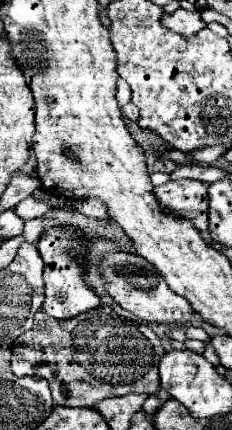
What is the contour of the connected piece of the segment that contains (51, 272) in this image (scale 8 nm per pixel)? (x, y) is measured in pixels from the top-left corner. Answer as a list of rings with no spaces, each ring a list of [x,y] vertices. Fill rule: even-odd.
[[[51,226],[47,228],[39,242],[37,248],[43,256],[45,262],[45,272],[43,272],[43,280],[45,280],[45,302],[43,302],[43,310],[53,316],[53,318],[73,318],[81,312],[87,312],[91,308],[99,308],[101,306],[101,298],[95,294],[95,290],[81,280],[85,276],[85,256],[89,250],[89,240],[87,236],[75,228],[75,226]]]

